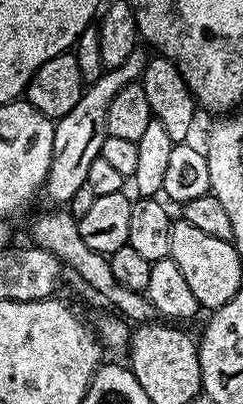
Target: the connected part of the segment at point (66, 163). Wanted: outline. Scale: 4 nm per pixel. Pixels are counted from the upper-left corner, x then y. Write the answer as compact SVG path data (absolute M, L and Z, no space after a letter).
M139 46L120 62L120 66L106 68L96 78L96 82L86 84L82 90L80 102L68 110L57 120L54 126L54 137L52 138L52 162L46 175L44 185L45 195L50 195L55 200L55 205L65 205L76 194L76 190L86 187L88 169L96 158L102 155L102 143L106 141L106 115L116 98L116 94L124 86L137 84L142 79L142 71L146 68L148 52L145 47Z

